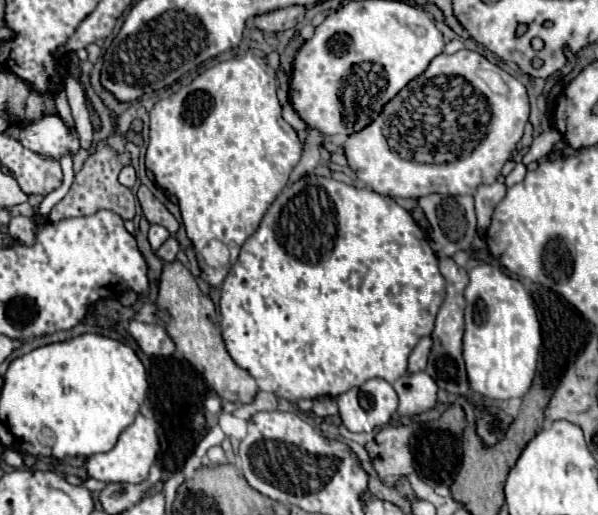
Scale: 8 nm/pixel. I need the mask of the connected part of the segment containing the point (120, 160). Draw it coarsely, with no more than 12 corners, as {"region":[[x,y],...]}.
{"region":[[105,140],[75,174],[49,220],[107,208],[135,218],[135,196],[117,180],[131,164]]}

